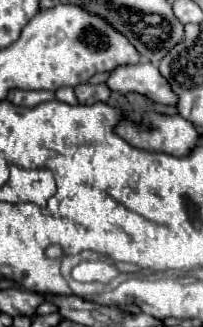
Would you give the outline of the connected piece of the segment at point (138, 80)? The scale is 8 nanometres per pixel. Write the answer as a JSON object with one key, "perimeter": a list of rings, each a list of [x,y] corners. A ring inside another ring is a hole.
{"perimeter":[[[137,63],[137,65],[125,65],[125,67],[115,67],[105,85],[111,91],[119,93],[141,93],[147,95],[151,101],[163,103],[163,105],[175,105],[177,97],[171,91],[169,83],[161,77],[159,69],[153,67],[151,63]]]}

